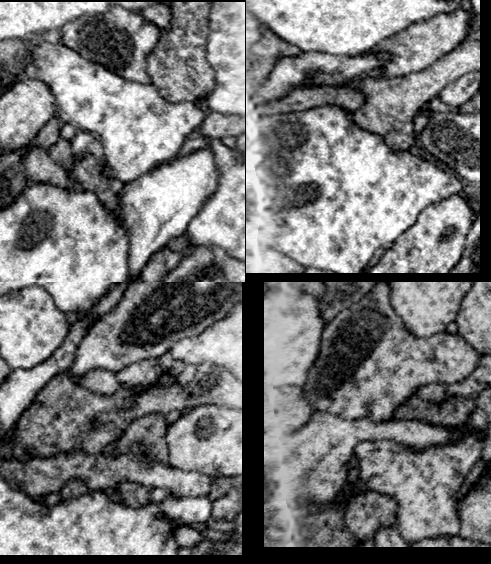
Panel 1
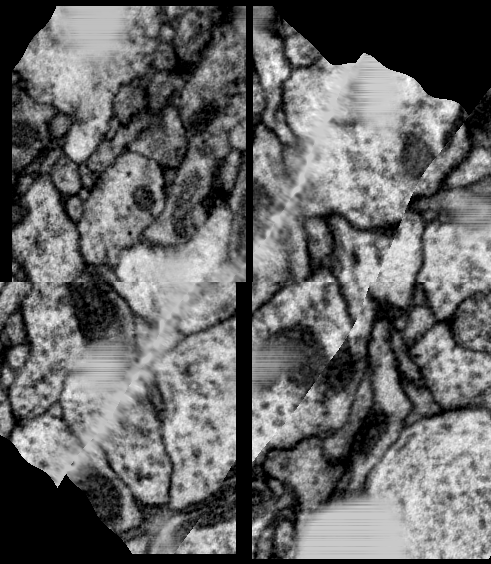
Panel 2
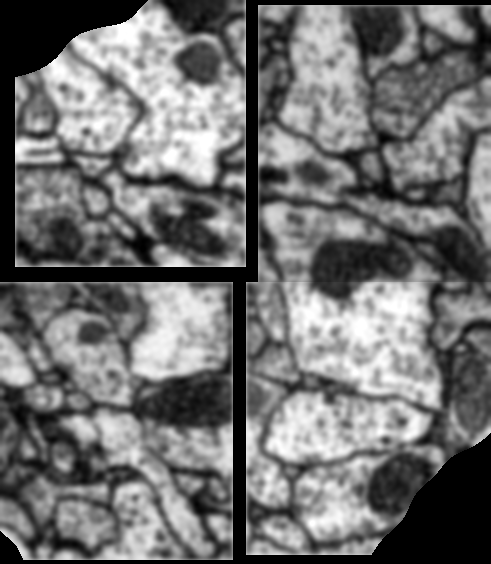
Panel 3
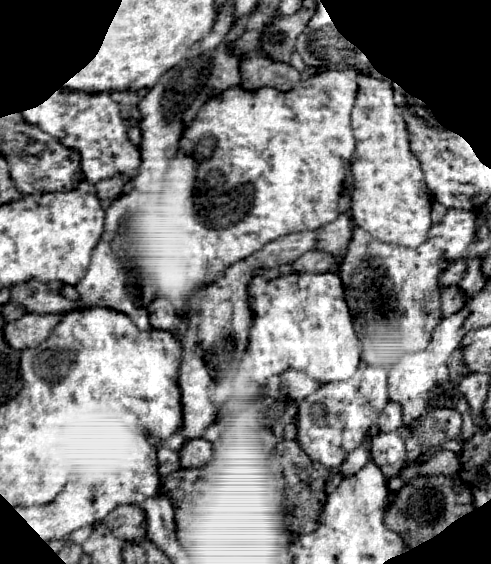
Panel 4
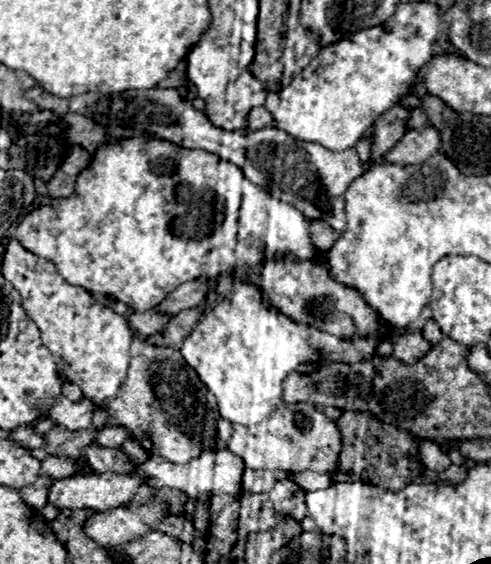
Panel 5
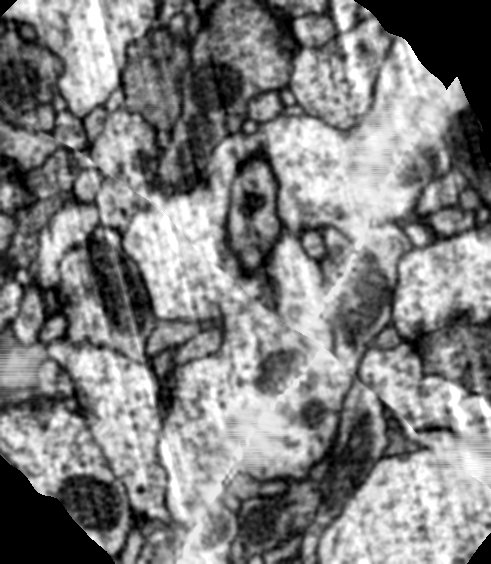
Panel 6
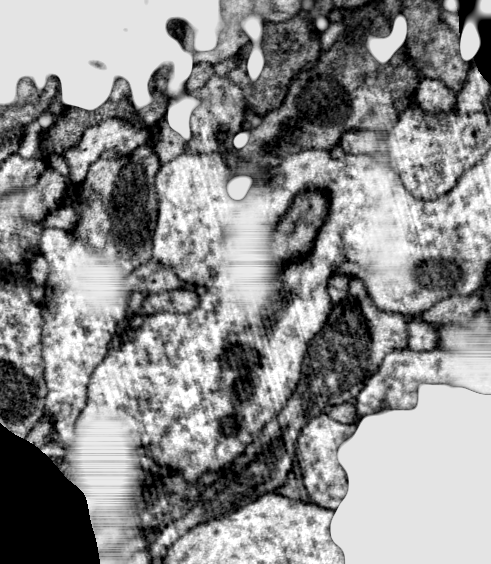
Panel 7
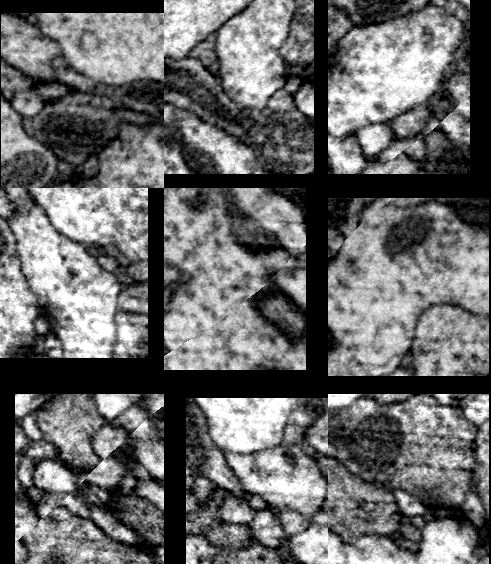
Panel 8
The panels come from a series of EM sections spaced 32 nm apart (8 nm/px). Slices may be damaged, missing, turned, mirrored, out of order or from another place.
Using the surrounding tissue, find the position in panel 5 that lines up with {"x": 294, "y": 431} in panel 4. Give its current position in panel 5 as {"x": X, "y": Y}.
{"x": 331, "y": 413}

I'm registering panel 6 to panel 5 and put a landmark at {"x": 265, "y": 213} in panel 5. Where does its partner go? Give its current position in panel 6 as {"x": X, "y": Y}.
{"x": 302, "y": 302}

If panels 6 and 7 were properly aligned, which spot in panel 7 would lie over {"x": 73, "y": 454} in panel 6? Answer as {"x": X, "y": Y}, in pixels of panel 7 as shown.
{"x": 16, "y": 339}

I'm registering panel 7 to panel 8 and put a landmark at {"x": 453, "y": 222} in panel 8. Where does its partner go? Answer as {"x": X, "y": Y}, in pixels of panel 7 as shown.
{"x": 479, "y": 268}

